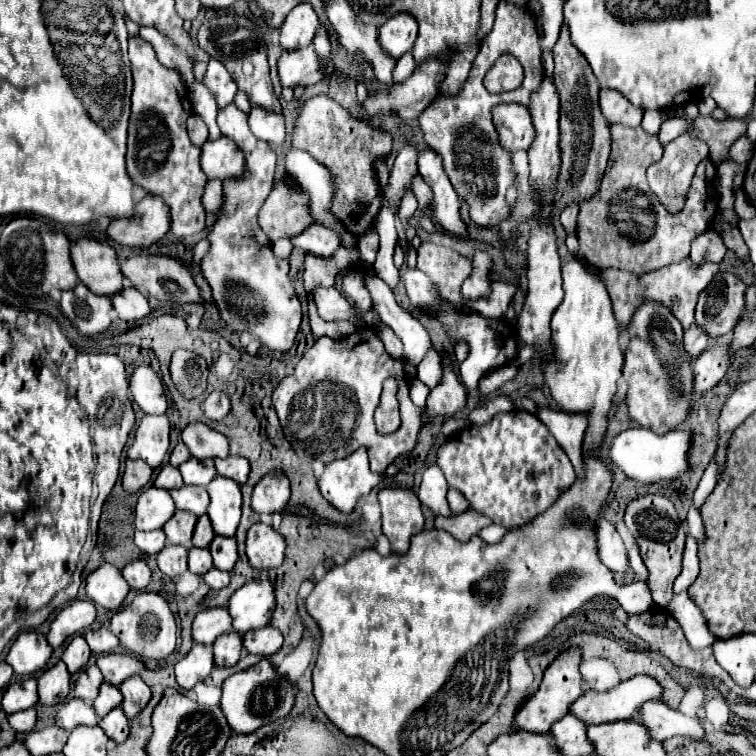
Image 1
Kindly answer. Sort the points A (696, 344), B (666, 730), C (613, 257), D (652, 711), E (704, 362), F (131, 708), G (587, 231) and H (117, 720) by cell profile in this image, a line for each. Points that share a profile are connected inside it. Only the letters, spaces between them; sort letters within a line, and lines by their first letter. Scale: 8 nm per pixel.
A
B D
C G
E
F
H

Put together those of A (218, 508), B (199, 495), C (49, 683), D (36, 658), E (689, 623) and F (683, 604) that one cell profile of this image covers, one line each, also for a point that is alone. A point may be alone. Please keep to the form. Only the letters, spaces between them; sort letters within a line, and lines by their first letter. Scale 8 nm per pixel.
A
B
C
D
E F

